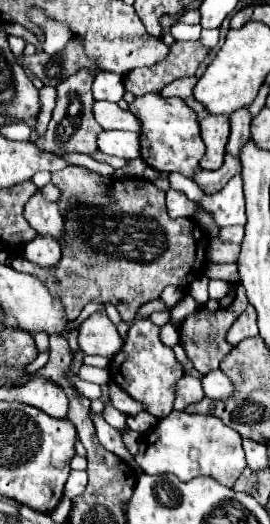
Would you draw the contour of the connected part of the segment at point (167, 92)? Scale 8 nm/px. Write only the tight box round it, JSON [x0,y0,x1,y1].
[161,76,205,116]

